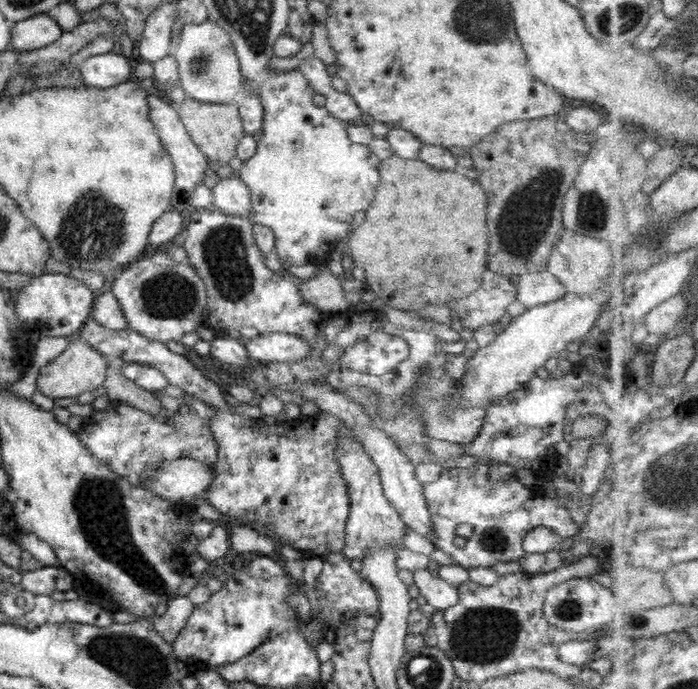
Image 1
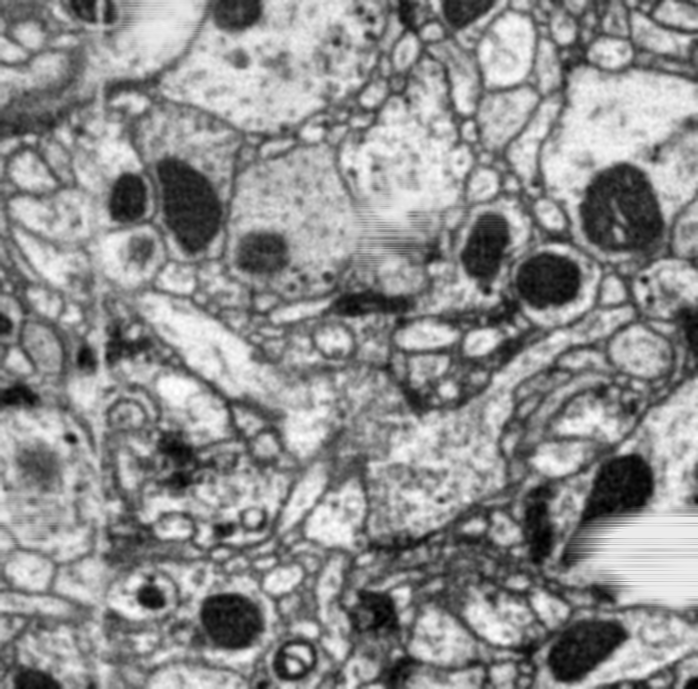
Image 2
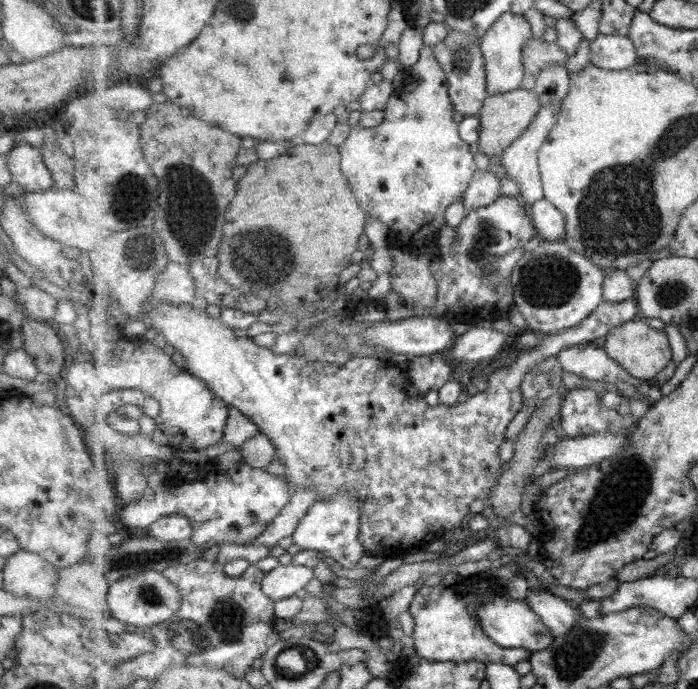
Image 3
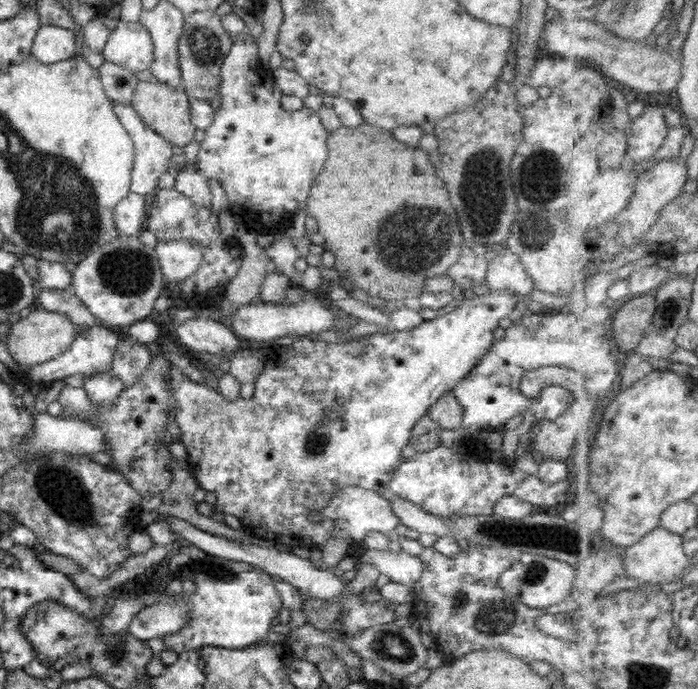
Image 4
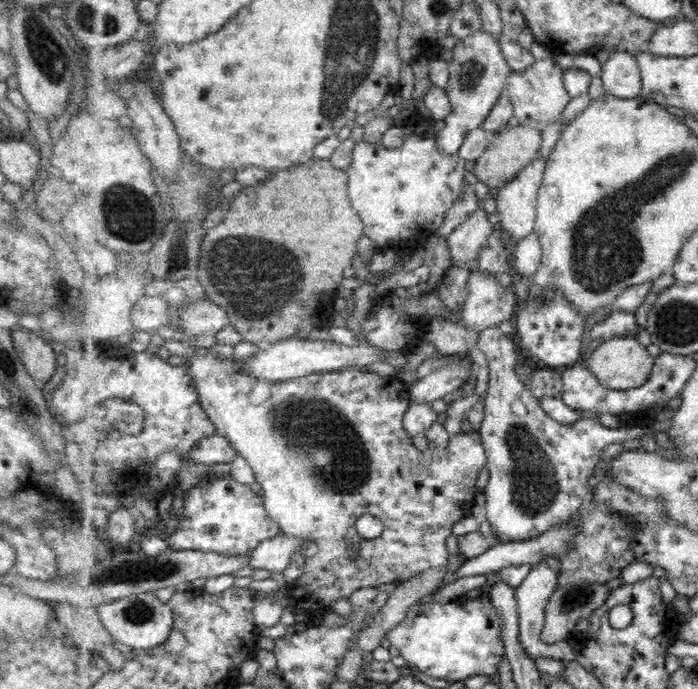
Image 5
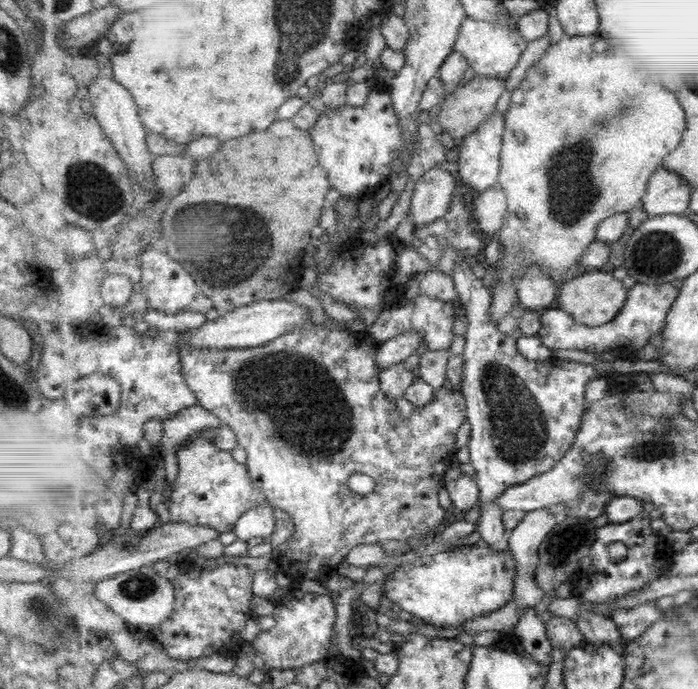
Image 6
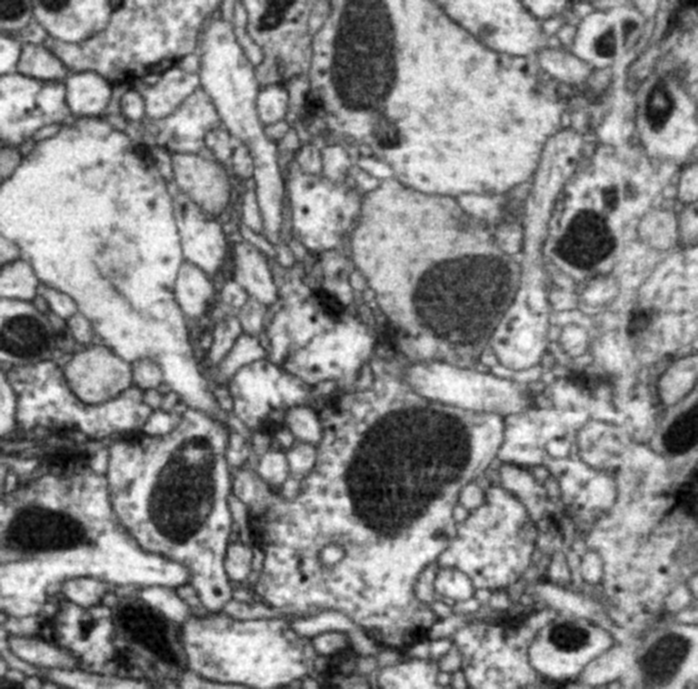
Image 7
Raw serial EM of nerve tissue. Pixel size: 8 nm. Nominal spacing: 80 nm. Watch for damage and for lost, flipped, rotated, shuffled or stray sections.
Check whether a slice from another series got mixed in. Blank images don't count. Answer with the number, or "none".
none

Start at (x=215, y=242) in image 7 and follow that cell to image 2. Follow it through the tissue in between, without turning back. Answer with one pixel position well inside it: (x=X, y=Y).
(x=524, y=155)

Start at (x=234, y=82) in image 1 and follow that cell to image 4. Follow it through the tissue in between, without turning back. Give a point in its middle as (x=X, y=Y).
(x=164, y=23)

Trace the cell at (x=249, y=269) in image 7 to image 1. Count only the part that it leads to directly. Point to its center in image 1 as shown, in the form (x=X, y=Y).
(x=229, y=197)

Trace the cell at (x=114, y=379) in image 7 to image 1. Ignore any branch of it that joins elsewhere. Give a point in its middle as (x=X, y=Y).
(x=78, y=369)

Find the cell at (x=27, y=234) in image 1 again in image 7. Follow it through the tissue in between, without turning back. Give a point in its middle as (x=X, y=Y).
(x=13, y=281)

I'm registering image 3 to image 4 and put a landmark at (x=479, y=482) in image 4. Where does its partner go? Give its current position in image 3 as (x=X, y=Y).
(x=202, y=502)

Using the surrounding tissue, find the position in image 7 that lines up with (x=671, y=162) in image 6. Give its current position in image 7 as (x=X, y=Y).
(x=8, y=247)

